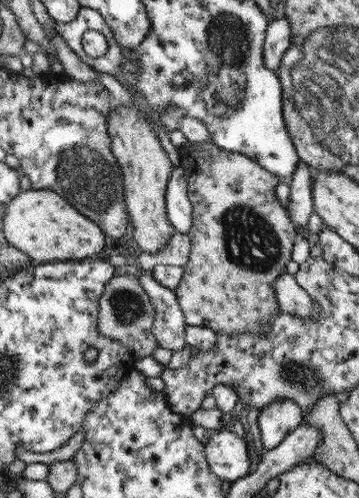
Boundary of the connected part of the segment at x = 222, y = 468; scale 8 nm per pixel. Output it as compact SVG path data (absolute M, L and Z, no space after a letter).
M217 431L203 446L210 470L223 481L236 482L248 475L247 443L229 431Z

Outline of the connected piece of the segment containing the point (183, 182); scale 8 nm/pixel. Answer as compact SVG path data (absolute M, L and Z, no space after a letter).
M174 167L166 189L166 212L175 231L190 234L192 203L188 198L187 180L182 167Z

